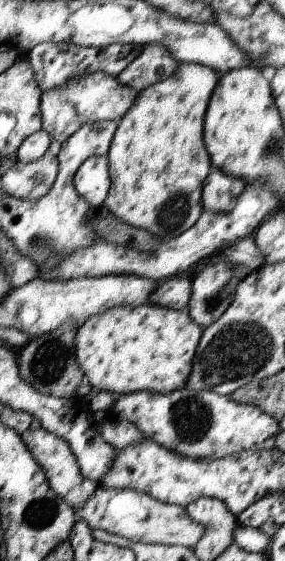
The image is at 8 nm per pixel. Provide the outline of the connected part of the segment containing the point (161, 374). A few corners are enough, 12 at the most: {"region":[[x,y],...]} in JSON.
{"region":[[114,306],[79,325],[93,388],[186,387],[203,328],[186,309]]}

